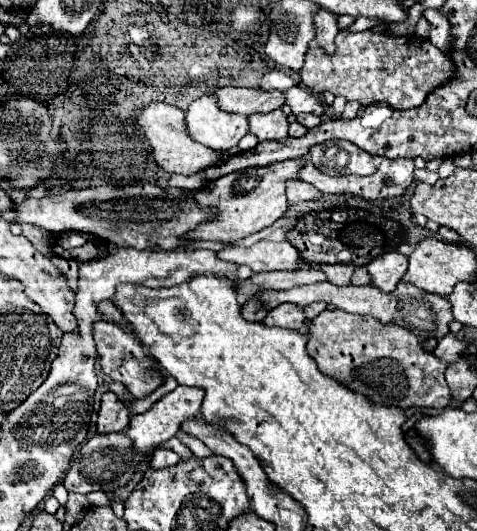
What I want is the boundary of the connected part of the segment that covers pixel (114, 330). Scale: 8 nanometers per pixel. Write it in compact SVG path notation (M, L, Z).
M98 319L98 321L92 323L92 333L94 333L96 349L98 349L98 355L100 355L102 371L104 371L110 379L128 385L130 393L132 393L136 399L142 399L142 397L146 397L148 393L152 393L154 389L160 387L162 377L160 377L158 373L152 373L152 375L146 373L146 371L156 369L156 361L148 357L146 349L142 347L142 343L140 343L134 335L124 333L124 331L120 329L120 325L110 323L110 321L104 321L104 319Z

